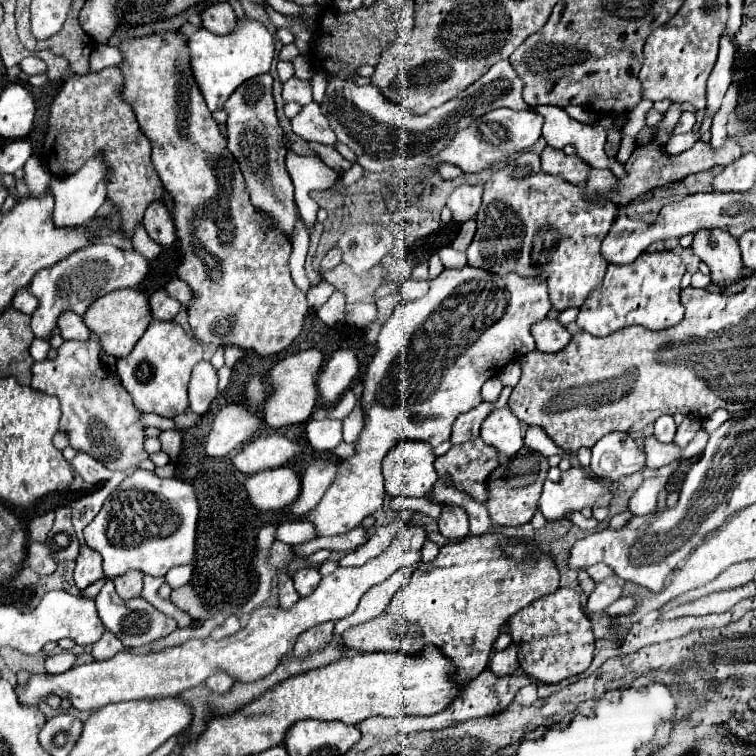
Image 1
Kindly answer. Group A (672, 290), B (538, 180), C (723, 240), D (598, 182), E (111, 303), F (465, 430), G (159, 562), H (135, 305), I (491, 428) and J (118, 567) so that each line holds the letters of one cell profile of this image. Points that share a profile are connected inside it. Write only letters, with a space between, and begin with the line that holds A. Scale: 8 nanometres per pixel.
A
B D
C
E H
F
G J
I

